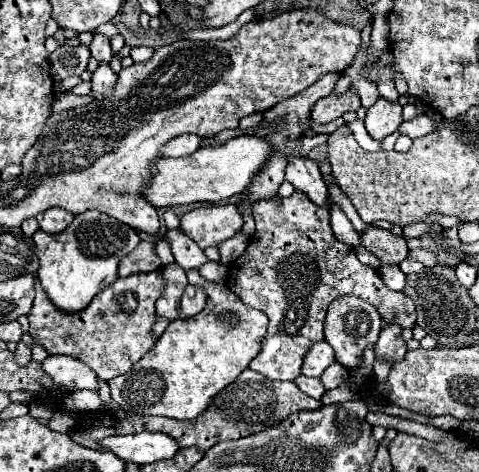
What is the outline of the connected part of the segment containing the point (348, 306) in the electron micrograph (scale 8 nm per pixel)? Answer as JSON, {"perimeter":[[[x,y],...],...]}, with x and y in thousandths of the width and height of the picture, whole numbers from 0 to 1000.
{"perimeter":[[[722,625],[722,629],[693,638],[681,680],[676,680],[681,722],[693,731],[693,739],[701,748],[701,765],[722,782],[743,782],[752,773],[760,739],[789,722],[793,697],[797,697],[797,676],[793,676],[789,659],[772,642],[764,642],[760,633],[747,633],[739,625]]]}

